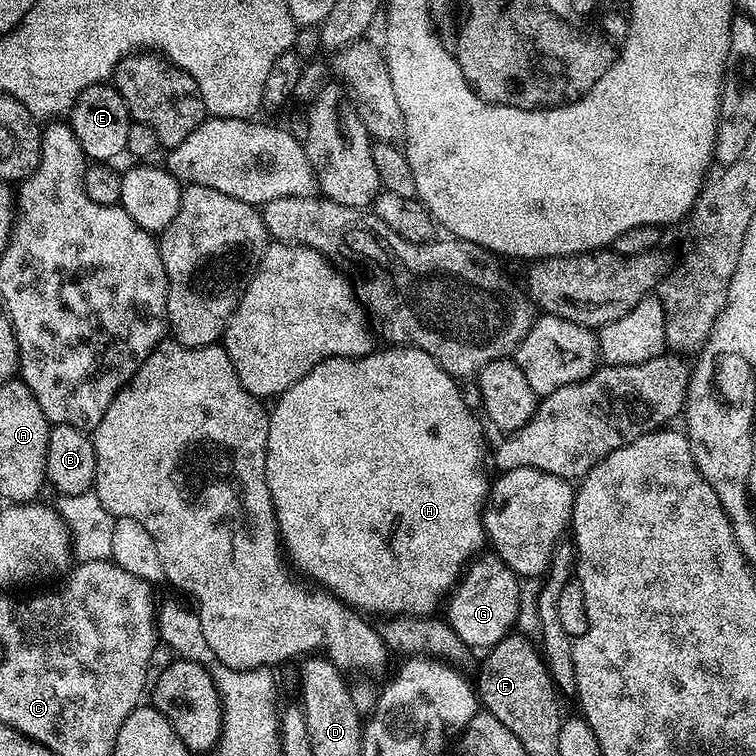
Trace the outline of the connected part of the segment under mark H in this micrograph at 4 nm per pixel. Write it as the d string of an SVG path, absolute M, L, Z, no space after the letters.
M388 346L385 352L373 350L367 356L329 356L327 360L318 362L309 372L305 373L298 382L294 382L285 390L275 397L273 408L270 408L268 417L268 437L266 438L266 482L272 506L276 511L276 526L278 529L279 539L282 541L283 551L292 559L291 567L301 572L304 576L309 576L313 580L313 585L327 590L332 595L343 600L345 604L359 610L361 613L381 612L381 617L391 618L393 616L422 616L427 617L436 607L445 603L446 597L455 589L462 573L467 569L470 561L481 551L480 548L486 544L486 533L484 530L484 509L486 501L490 495L490 480L484 477L484 428L480 425L481 417L472 413L470 405L464 401L464 396L460 393L457 381L430 354L426 354L420 348L415 346Z

